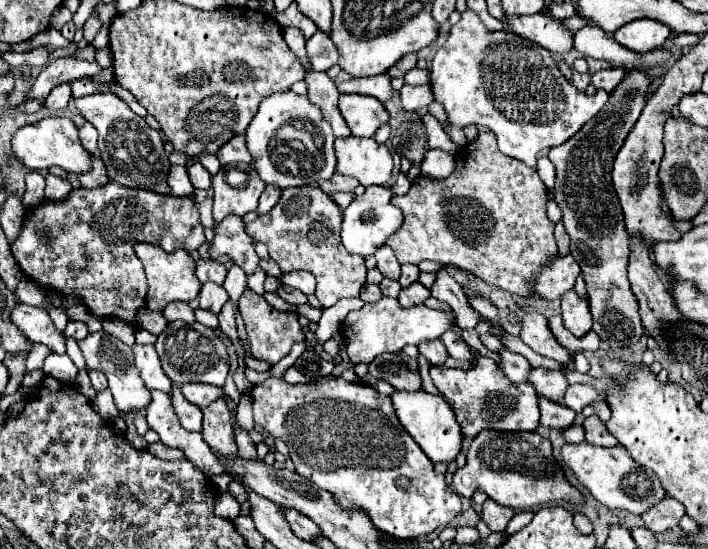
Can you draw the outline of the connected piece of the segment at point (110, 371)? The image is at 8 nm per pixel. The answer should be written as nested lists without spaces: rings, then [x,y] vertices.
[[[97,332],[97,334],[89,334],[89,340],[79,340],[79,348],[85,356],[87,368],[89,370],[99,370],[107,376],[109,390],[111,390],[111,394],[115,398],[115,404],[121,412],[127,412],[131,408],[145,408],[147,406],[147,402],[151,400],[151,394],[143,386],[143,380],[137,374],[137,368],[133,364],[133,352],[127,344],[123,344],[115,336],[109,336],[107,332]]]

